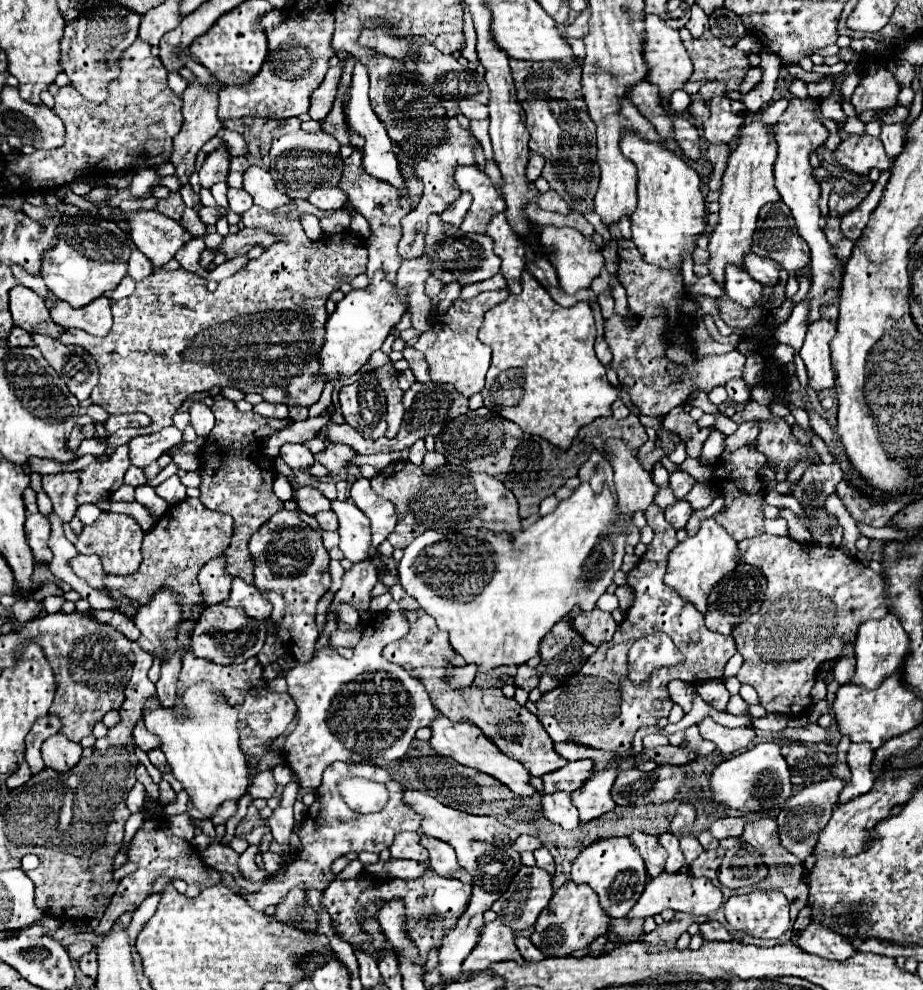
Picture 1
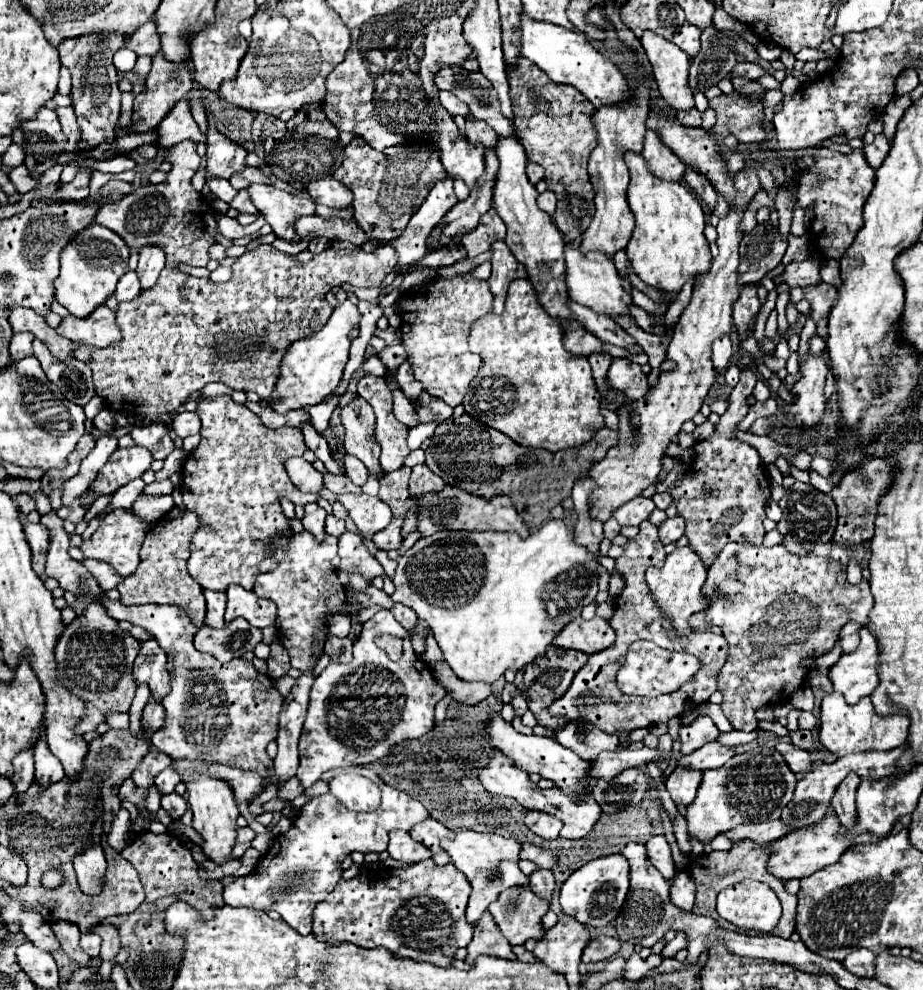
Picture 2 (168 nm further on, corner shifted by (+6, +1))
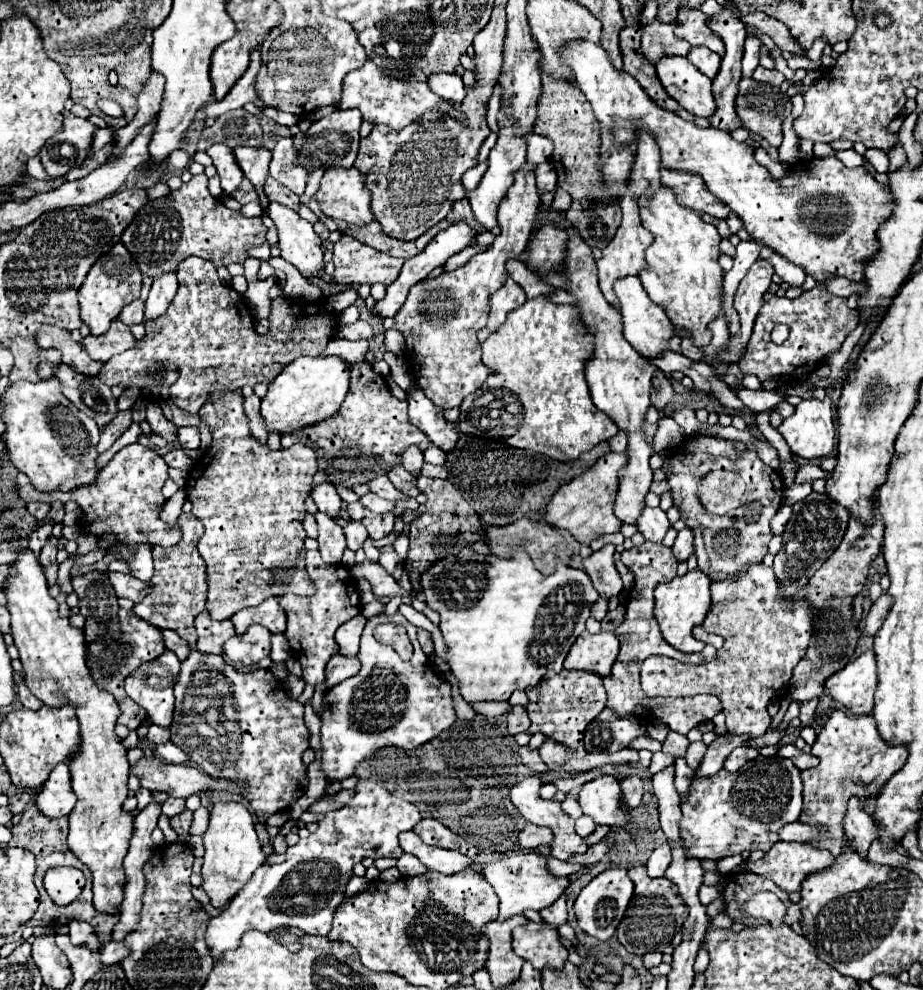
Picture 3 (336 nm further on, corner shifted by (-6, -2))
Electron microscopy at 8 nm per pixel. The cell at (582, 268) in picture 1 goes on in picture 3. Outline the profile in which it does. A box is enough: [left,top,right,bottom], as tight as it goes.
[613,276,673,356]

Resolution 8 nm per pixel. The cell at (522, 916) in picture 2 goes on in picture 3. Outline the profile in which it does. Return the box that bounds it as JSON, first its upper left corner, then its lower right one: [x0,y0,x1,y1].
[513,920,567,970]

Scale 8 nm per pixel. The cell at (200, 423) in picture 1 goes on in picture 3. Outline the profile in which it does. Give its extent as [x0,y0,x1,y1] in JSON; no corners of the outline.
[179,426,201,448]

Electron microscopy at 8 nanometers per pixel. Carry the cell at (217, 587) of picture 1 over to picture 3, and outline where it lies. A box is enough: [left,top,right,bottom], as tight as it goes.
[195,610,235,654]

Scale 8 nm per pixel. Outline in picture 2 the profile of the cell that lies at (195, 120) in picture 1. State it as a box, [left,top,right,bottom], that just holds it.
[95,141,219,267]

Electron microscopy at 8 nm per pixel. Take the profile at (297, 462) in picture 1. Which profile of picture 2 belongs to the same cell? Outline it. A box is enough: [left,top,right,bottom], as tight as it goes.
[287,457,323,493]

